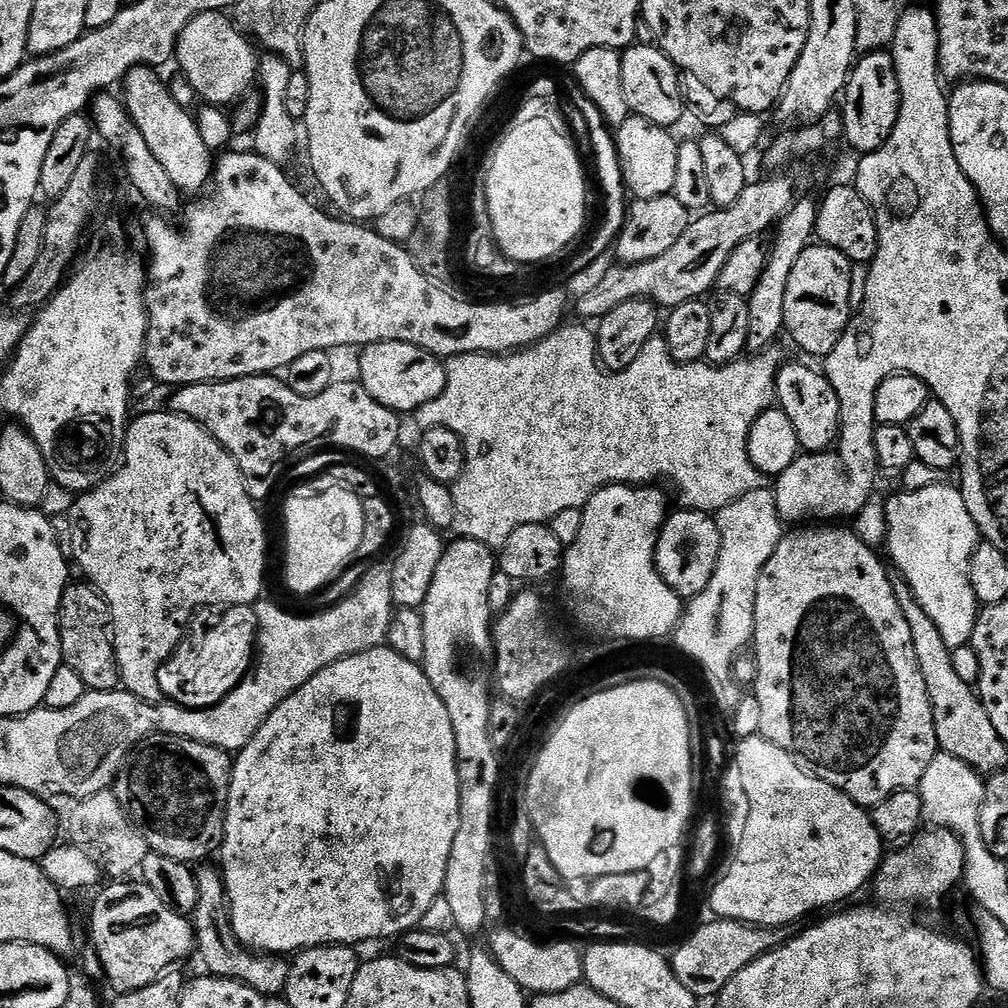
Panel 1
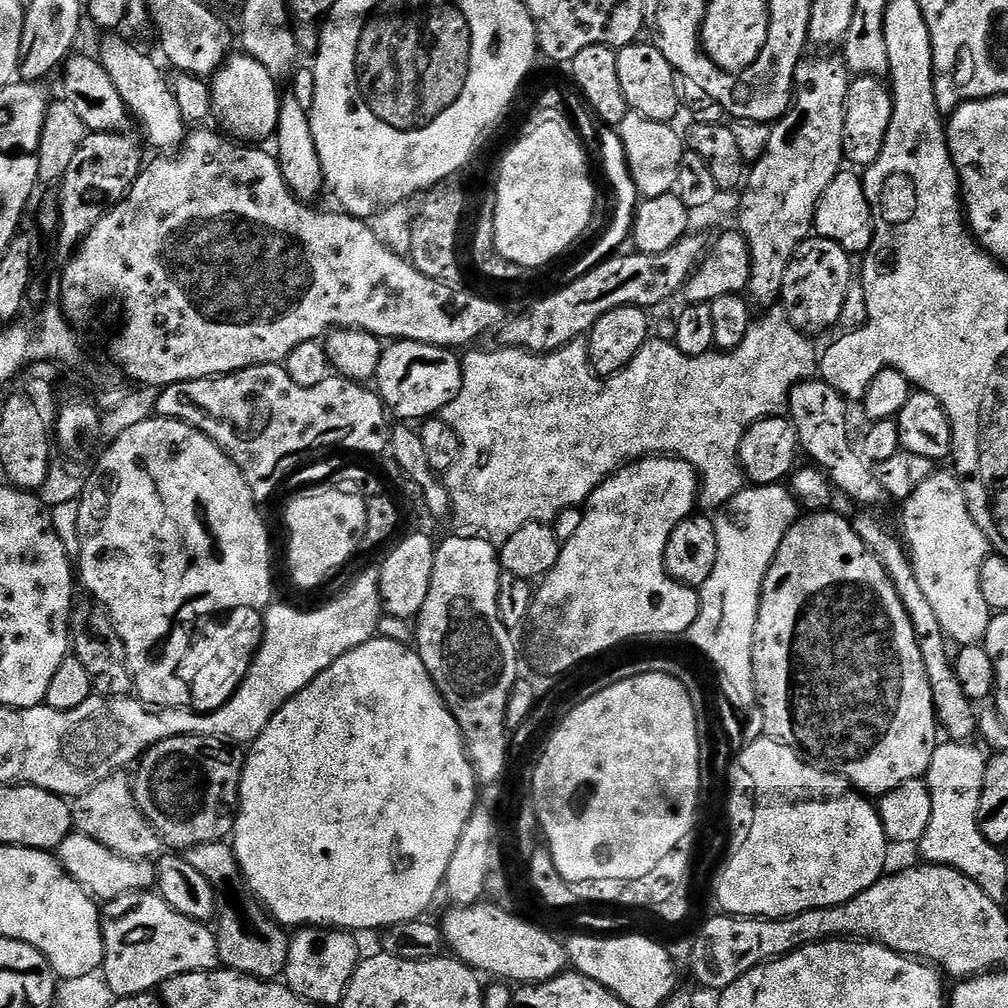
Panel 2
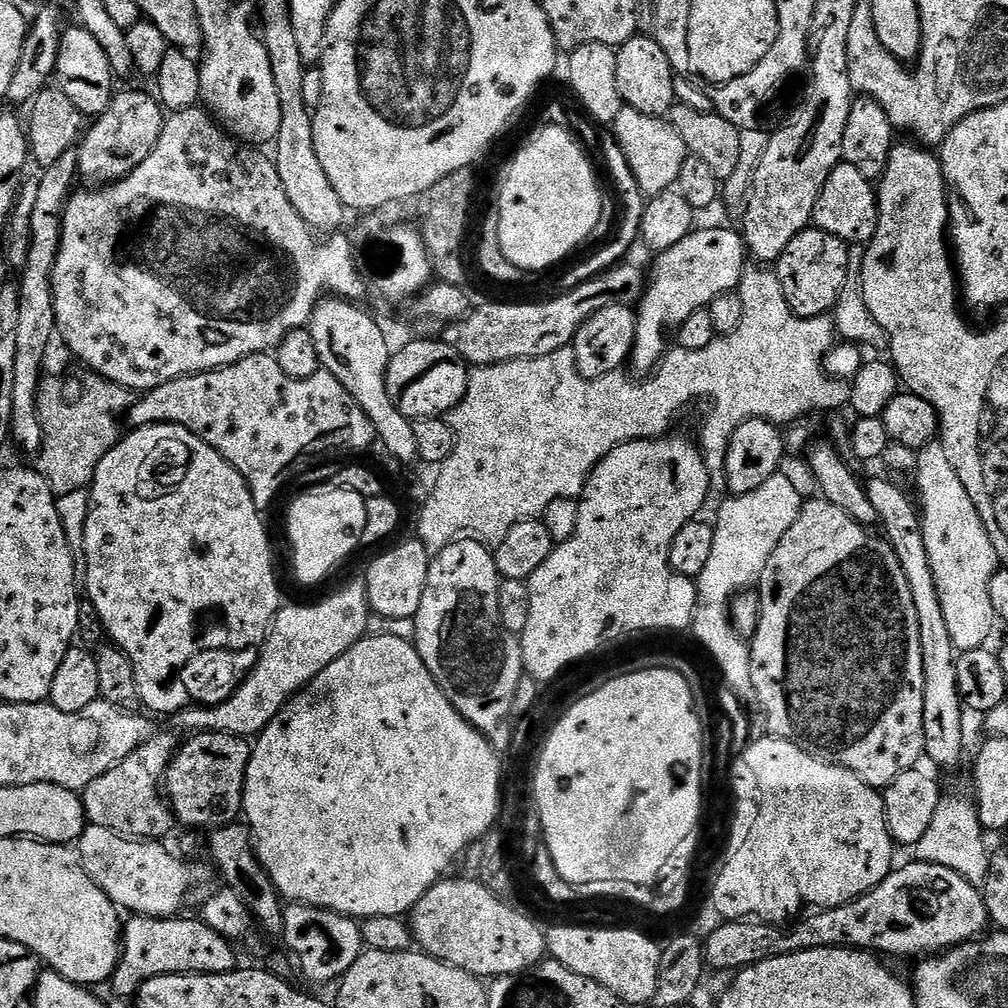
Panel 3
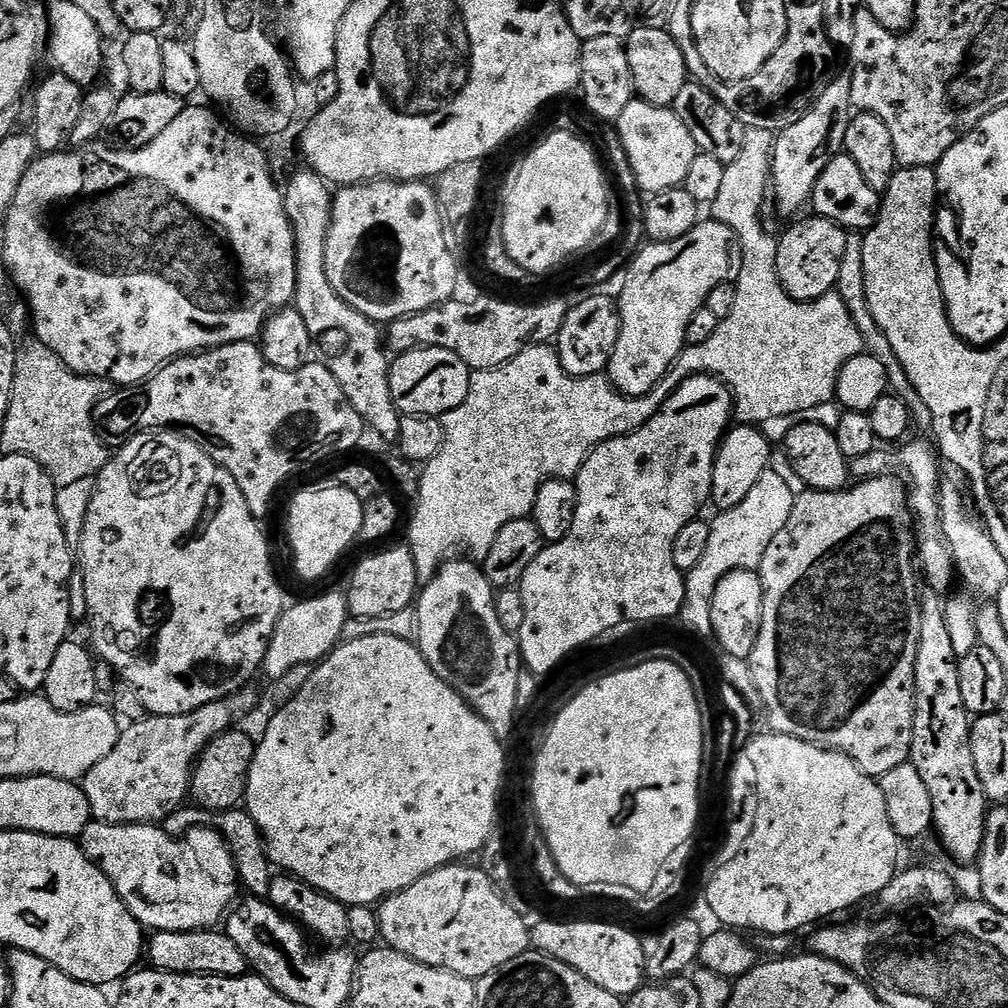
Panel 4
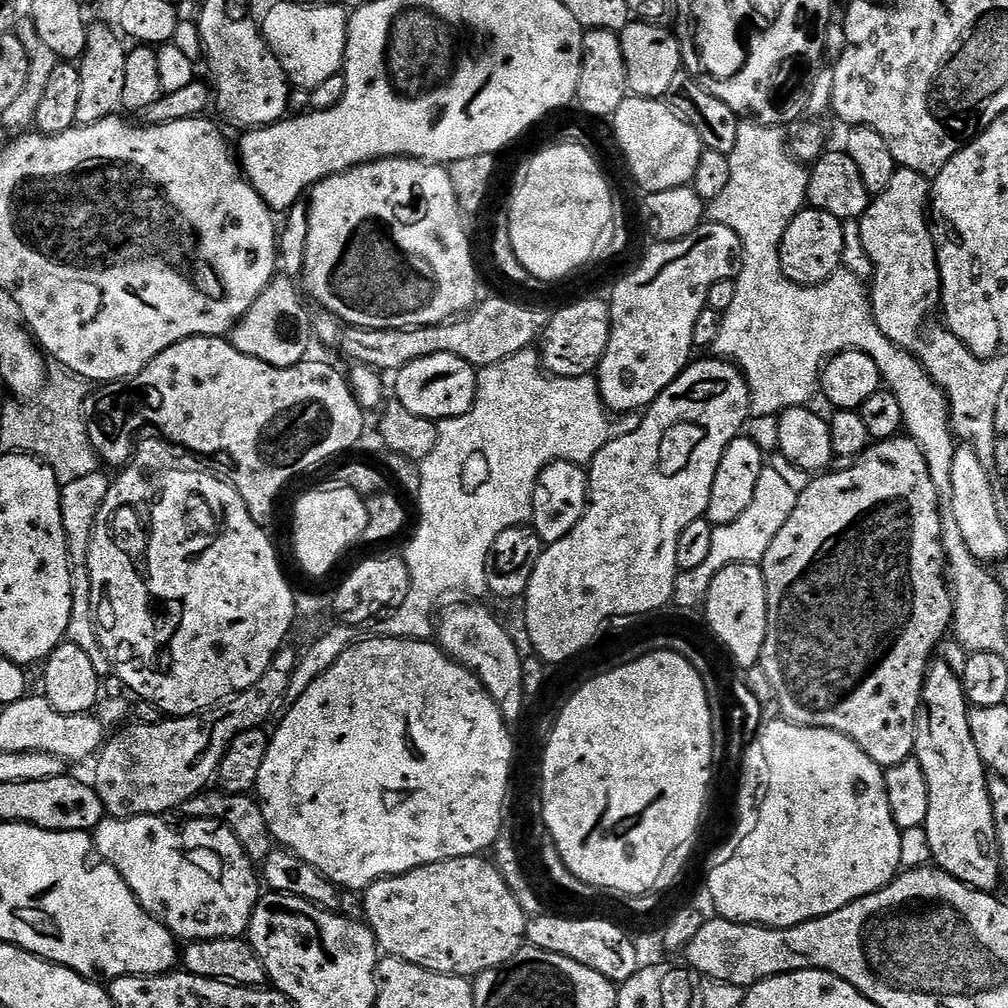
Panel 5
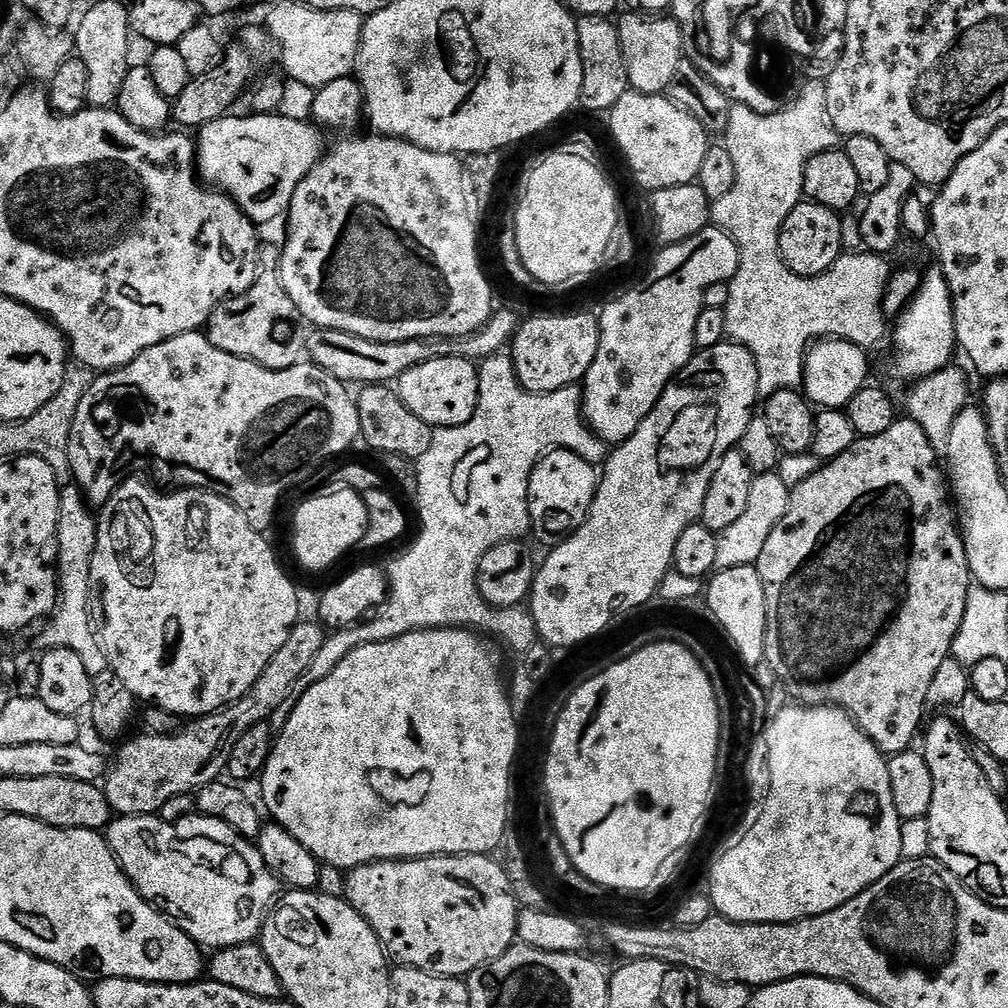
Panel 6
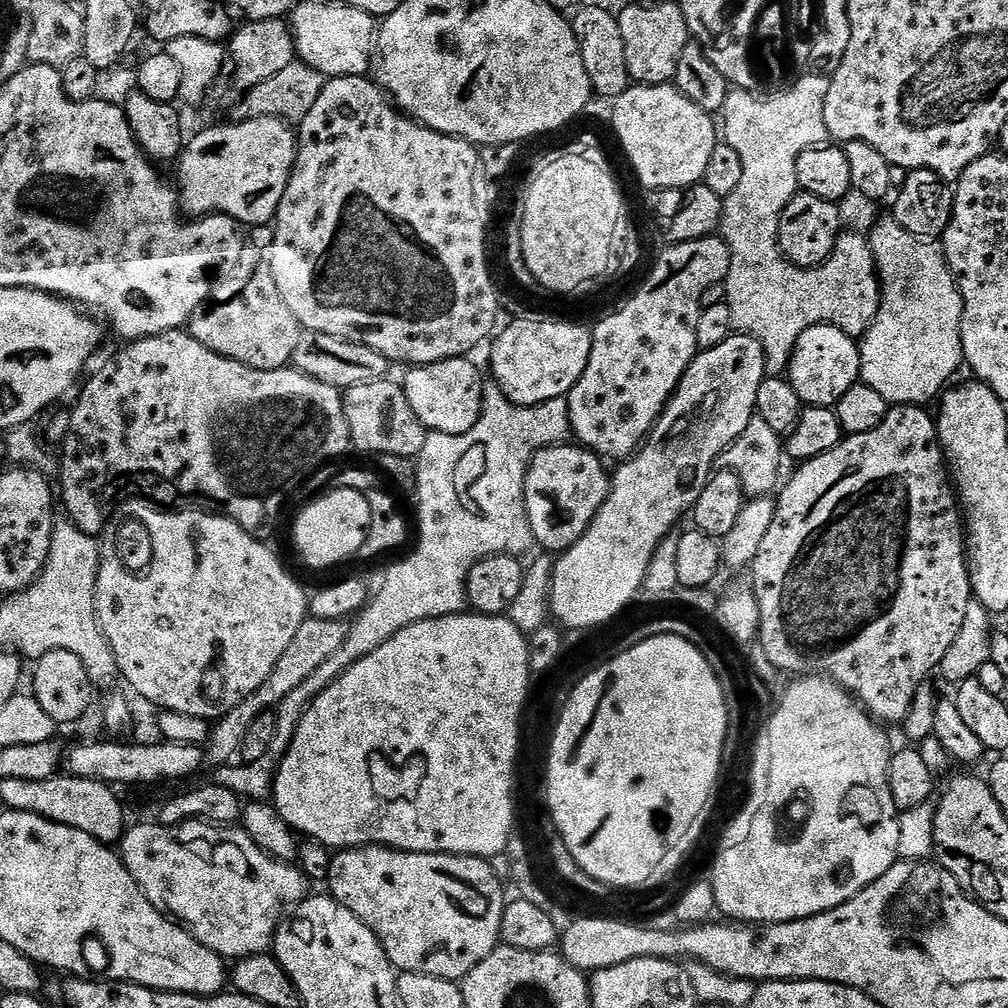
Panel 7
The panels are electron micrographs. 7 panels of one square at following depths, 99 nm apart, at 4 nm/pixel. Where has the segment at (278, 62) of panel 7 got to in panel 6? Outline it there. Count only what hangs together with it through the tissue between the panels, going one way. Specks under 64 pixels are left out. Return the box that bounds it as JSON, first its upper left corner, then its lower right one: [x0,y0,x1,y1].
[172,27,270,130]

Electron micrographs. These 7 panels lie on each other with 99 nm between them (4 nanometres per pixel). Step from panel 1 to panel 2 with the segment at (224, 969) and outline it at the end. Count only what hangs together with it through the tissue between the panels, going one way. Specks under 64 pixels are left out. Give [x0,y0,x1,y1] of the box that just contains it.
[183,840,289,981]

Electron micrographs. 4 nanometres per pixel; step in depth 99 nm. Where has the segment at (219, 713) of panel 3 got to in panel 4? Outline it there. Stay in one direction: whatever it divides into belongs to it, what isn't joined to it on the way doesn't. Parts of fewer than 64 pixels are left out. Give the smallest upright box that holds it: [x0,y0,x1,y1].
[262,591,349,678]

